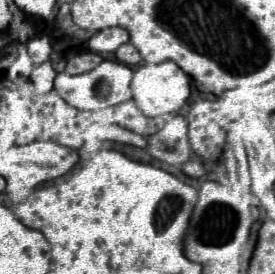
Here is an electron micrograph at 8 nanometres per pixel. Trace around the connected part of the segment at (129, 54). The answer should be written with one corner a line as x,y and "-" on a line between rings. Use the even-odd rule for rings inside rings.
126,42
124,46
120,46
120,48
114,52
114,56
116,56
116,60
120,60
120,62
124,62
124,64
130,64
130,66
138,66
138,64
142,62
140,52
138,52
130,42

